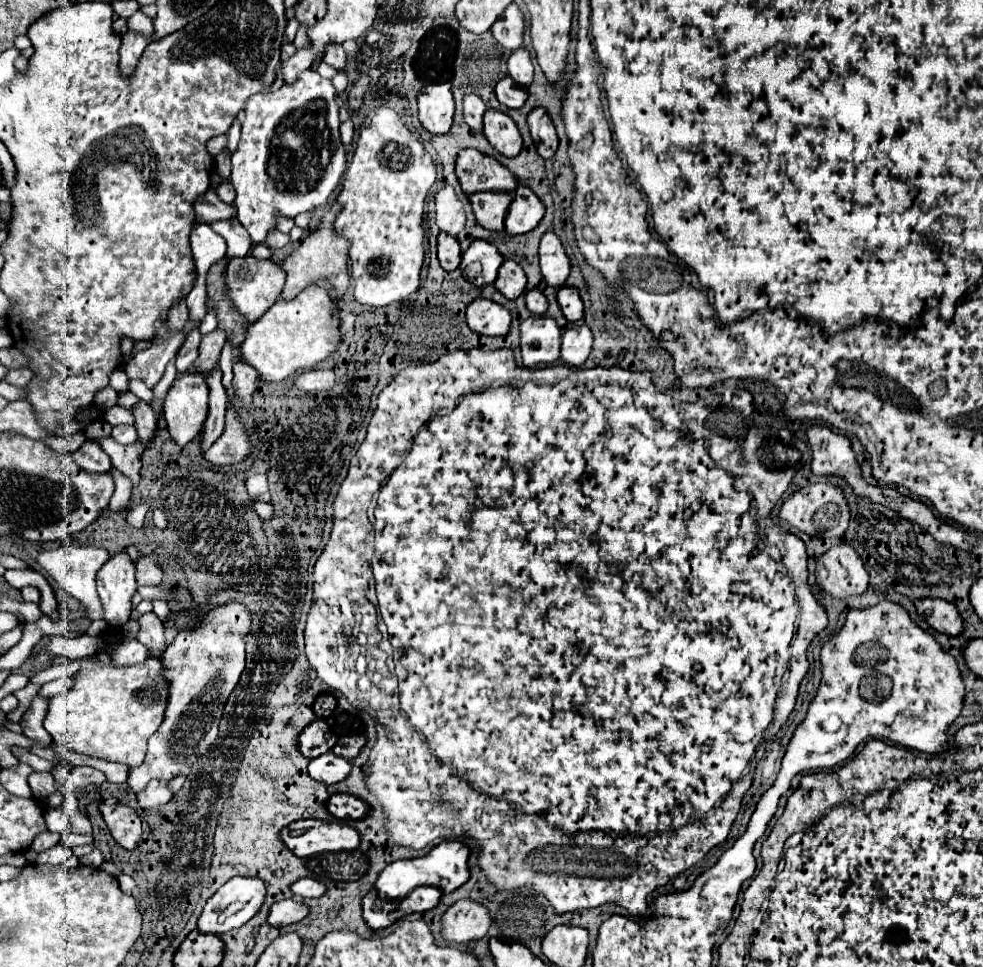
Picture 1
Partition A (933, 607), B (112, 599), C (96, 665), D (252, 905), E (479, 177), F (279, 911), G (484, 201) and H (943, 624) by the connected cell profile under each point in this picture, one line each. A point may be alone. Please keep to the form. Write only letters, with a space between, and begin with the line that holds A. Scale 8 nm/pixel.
A H
B
C
D
E
F
G

